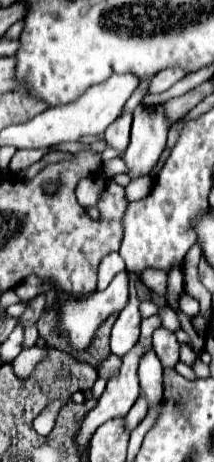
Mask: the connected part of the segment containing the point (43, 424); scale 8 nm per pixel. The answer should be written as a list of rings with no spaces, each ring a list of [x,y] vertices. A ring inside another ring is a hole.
[[[53,399],[35,419],[33,419],[33,427],[39,435],[49,435],[53,425],[55,425],[55,419],[57,419],[57,413],[59,409],[65,405],[67,401],[65,399]]]

